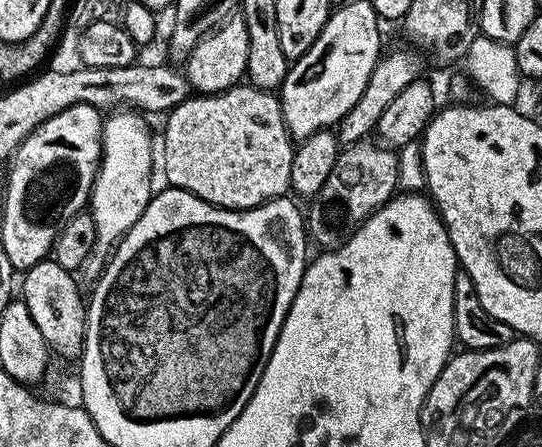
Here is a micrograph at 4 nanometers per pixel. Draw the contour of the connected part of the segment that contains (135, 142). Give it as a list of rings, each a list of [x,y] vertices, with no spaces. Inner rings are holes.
[[[116,109],[108,116],[102,123],[100,161],[96,169],[96,179],[92,182],[90,196],[90,214],[94,221],[96,236],[92,248],[86,253],[85,260],[74,272],[76,282],[84,289],[88,289],[95,279],[97,282],[103,276],[108,260],[116,249],[116,244],[136,224],[138,217],[146,209],[146,205],[152,200],[154,194],[152,135],[144,124],[145,116],[132,109]]]

